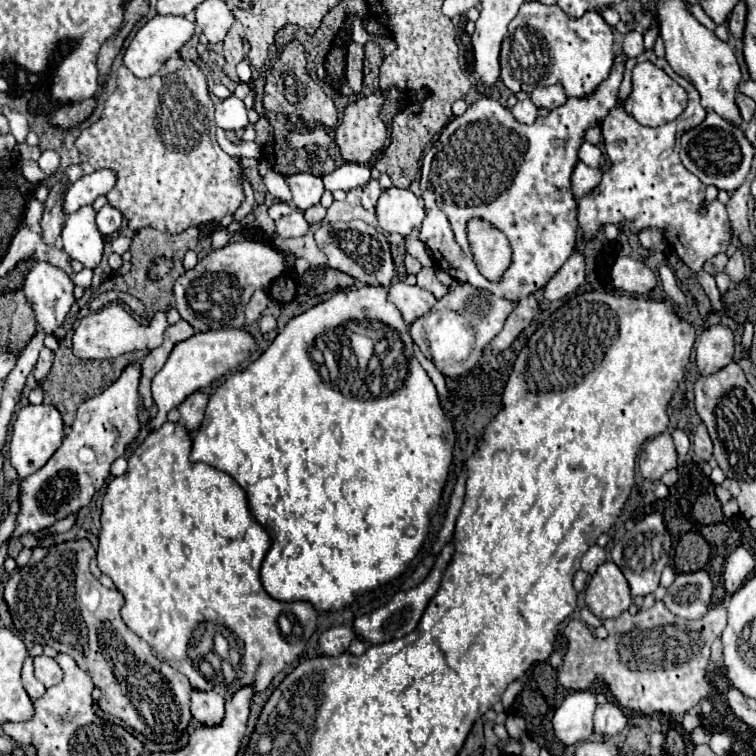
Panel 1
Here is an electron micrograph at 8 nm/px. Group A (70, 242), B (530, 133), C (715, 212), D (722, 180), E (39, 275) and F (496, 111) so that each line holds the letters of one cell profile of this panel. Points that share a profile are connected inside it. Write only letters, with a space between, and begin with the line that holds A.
A
B F
C
D
E

